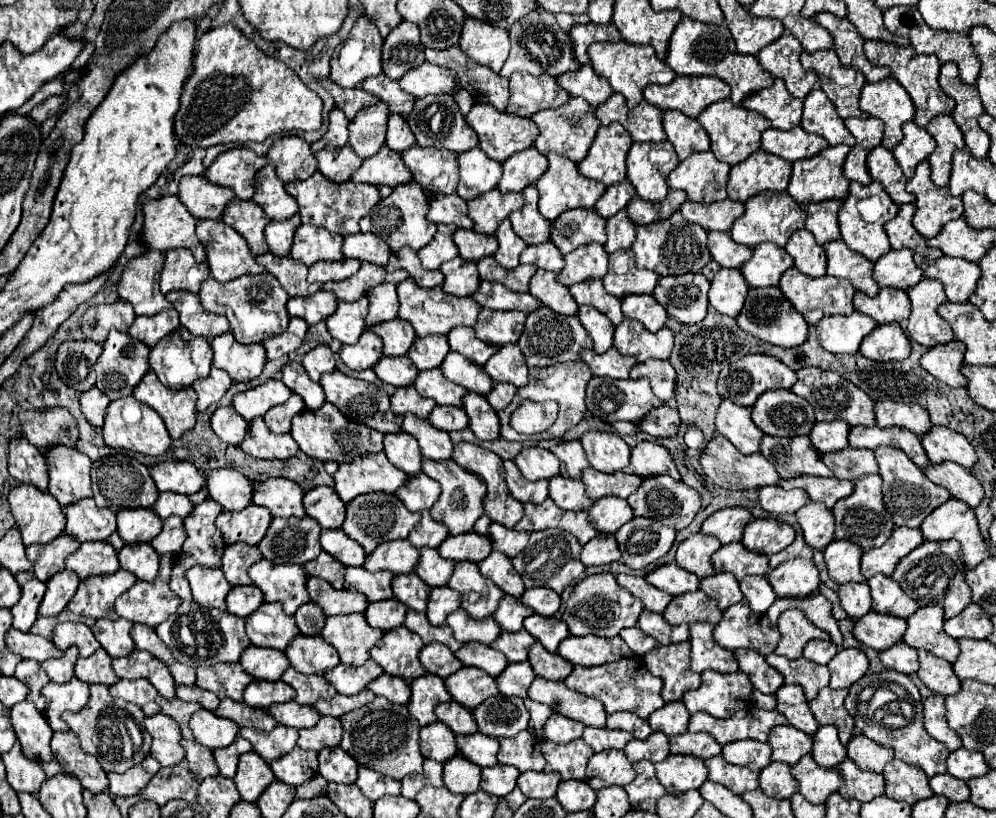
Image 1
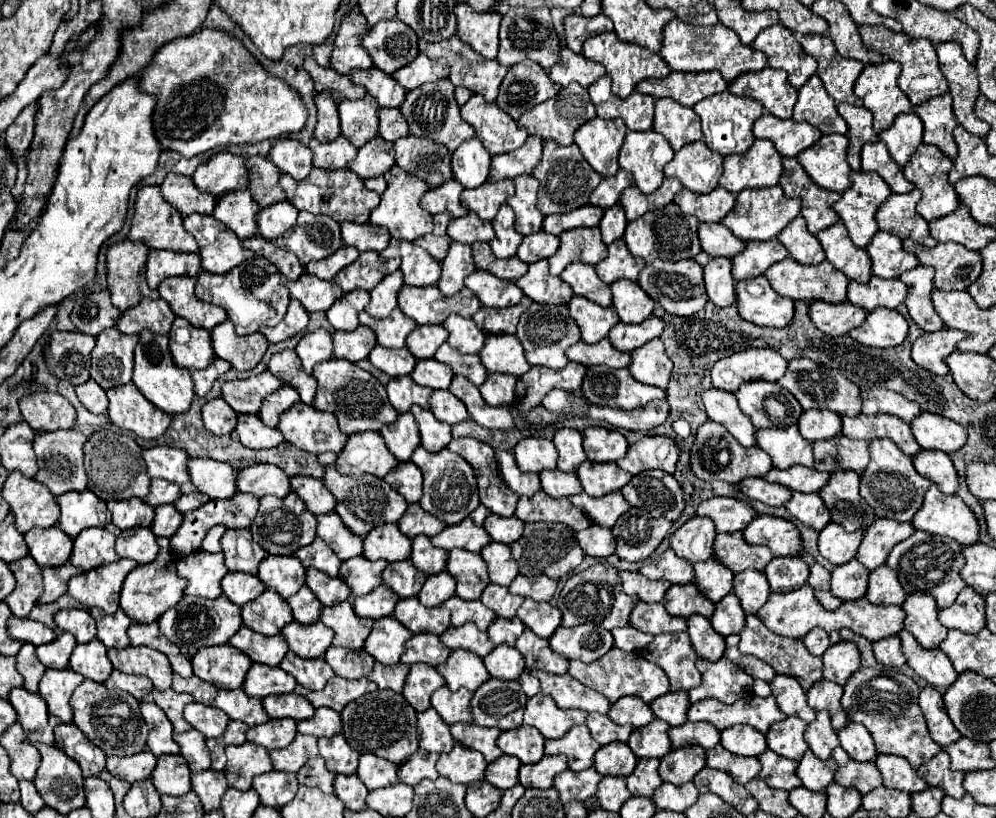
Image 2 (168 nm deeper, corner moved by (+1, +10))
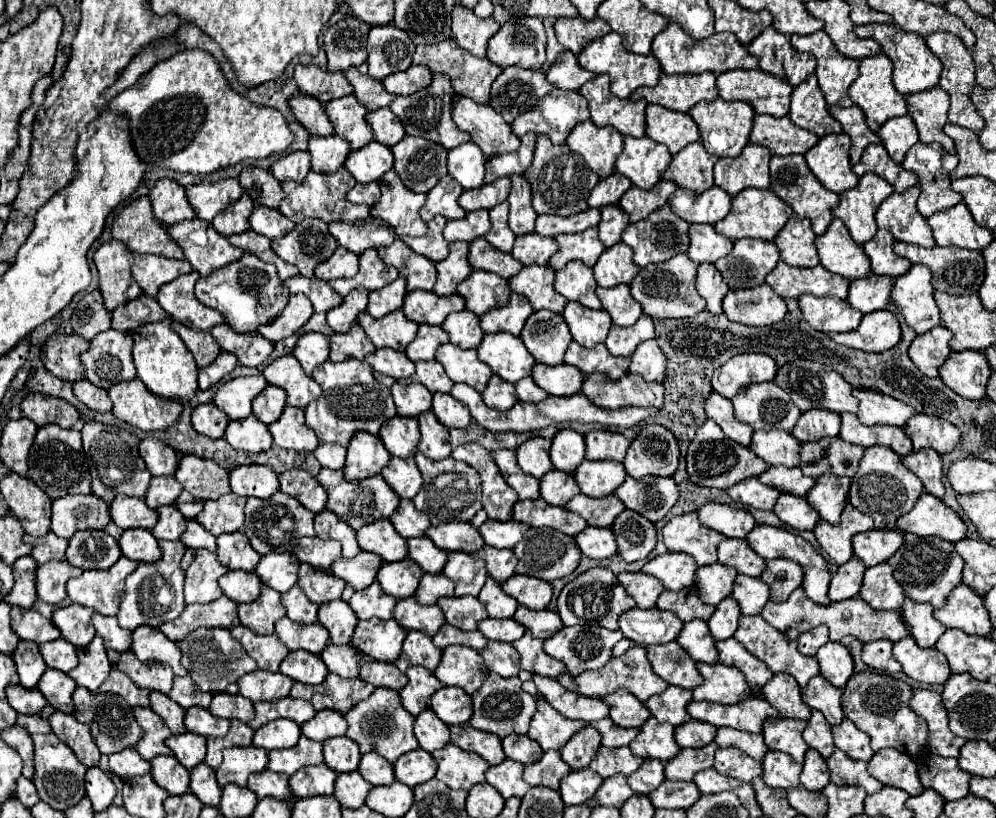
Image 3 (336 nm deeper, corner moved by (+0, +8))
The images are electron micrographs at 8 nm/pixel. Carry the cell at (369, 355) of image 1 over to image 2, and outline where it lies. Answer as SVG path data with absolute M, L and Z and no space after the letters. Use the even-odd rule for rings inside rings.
M359 324L353 332L333 332L335 358L345 358L349 362L359 362L369 356L377 338L369 326Z

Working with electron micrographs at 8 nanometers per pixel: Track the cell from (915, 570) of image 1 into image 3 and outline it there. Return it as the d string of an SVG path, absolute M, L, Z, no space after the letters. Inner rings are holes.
M906 534L904 544L896 550L888 564L894 568L894 576L910 600L930 602L934 608L942 608L950 592L962 584L964 560L956 554L952 542L942 538L920 538L916 534Z

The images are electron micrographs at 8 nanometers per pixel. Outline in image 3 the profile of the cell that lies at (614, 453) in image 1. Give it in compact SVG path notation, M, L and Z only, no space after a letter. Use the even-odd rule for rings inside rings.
M592 430L586 436L586 458L588 460L616 460L622 462L630 440L618 432Z

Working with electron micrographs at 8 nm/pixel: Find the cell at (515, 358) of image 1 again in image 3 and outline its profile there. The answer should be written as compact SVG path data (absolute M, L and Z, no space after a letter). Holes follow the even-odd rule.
M508 332L486 334L478 346L478 356L492 368L496 376L512 384L524 376L530 376L536 364L534 356L524 348L522 340Z

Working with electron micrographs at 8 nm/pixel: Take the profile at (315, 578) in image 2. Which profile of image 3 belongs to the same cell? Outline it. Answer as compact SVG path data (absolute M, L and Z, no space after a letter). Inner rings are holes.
M308 564L300 566L300 580L298 586L304 590L304 594L316 602L316 604L326 604L332 600L338 600L346 588L346 582L340 580L338 576L324 572L324 570L316 570Z

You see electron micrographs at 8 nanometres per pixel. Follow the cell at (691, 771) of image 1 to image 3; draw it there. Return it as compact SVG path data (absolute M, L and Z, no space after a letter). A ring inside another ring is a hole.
M712 742L704 748L684 748L664 764L666 768L666 778L668 780L692 780L696 772L712 768L714 764L714 752L718 744Z

